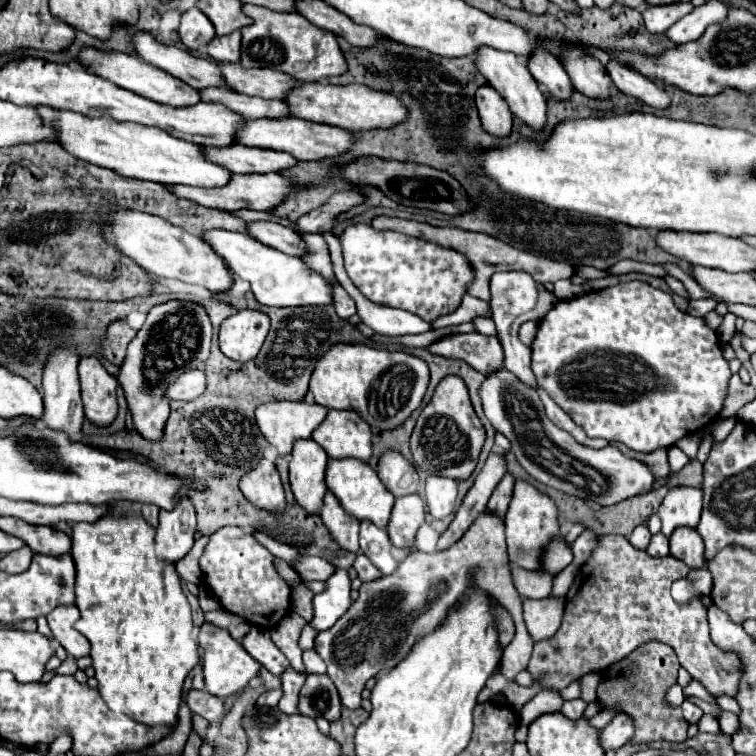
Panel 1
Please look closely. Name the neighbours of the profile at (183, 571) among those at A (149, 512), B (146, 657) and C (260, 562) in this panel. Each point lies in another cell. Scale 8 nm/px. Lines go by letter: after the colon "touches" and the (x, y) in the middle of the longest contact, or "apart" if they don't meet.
A: apart
B: touches (177, 572)
C: touches (198, 559)

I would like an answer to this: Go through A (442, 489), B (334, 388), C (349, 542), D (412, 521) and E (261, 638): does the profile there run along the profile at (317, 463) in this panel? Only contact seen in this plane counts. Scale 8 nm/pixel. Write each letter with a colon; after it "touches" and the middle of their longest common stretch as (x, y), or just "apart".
A: apart
B: apart
C: touches (322, 501)
D: apart
E: apart

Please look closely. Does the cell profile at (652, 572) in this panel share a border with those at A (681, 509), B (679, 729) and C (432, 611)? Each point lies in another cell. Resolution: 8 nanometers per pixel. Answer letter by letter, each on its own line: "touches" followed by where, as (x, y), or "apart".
A: apart
B: touches (667, 645)
C: touches (530, 655)

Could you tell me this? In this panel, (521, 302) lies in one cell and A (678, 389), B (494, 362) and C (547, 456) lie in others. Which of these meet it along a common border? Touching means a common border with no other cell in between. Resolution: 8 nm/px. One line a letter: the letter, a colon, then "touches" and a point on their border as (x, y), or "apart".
A: touches (531, 368)
B: touches (503, 351)
C: touches (517, 378)

